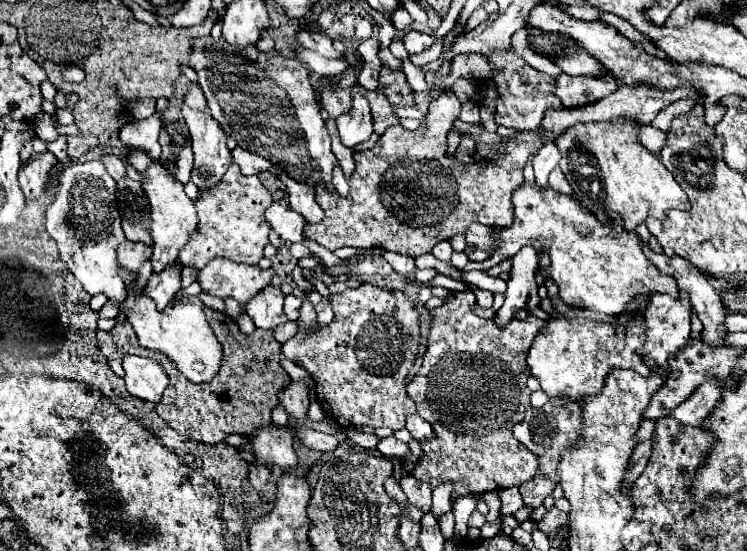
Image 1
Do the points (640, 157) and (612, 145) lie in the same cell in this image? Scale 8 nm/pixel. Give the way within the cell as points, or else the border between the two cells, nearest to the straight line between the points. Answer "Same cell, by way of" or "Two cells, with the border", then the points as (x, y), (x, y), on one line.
Same cell, by way of (625, 150)

